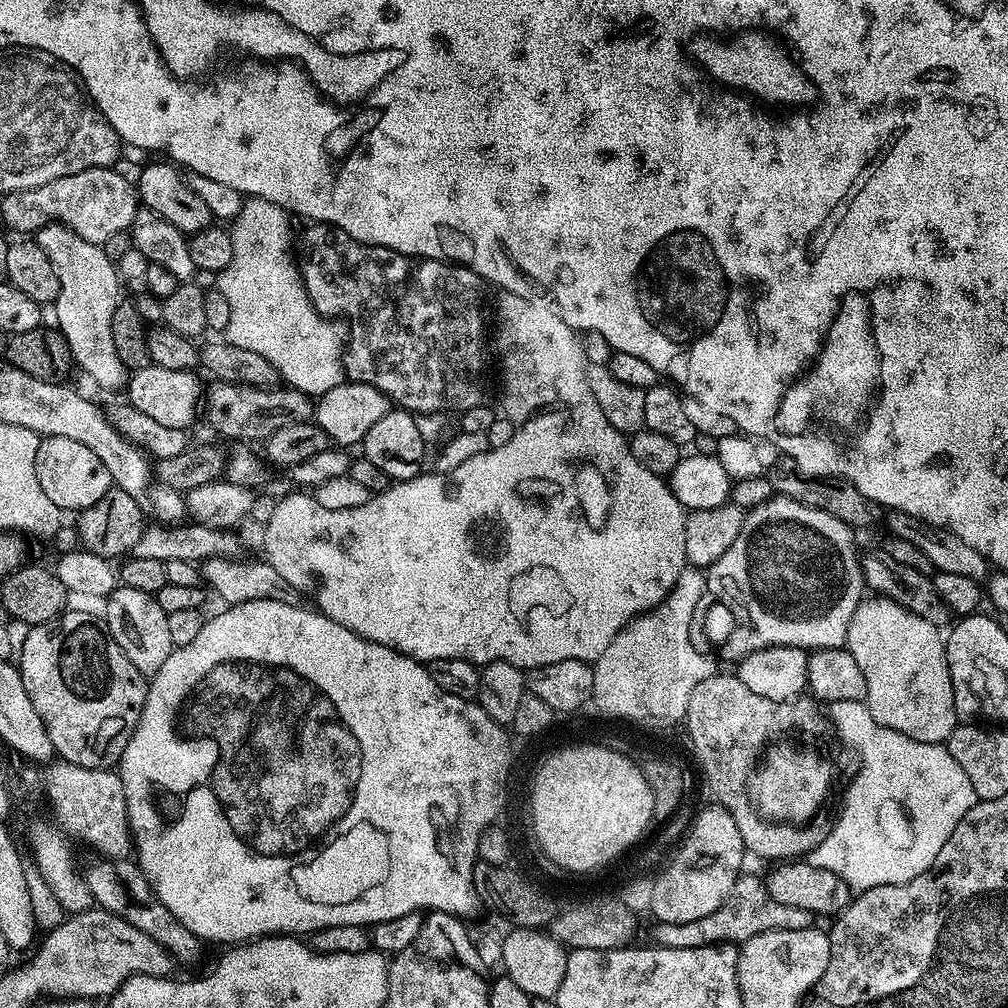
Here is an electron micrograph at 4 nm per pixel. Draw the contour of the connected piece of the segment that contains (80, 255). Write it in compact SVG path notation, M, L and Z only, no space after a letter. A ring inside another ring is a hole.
M49 222L34 236L39 248L46 254L55 289L56 324L61 336L68 344L68 351L80 363L80 368L96 380L100 388L123 389L128 383L129 369L124 366L116 353L111 336L111 318L121 299L122 281L115 263L105 254L101 245L78 238L64 224Z

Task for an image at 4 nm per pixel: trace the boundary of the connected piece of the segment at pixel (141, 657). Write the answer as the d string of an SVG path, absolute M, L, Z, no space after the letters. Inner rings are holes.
M123 586L113 589L106 597L104 605L106 606L102 620L106 625L108 635L118 642L118 646L124 651L126 658L130 658L130 662L134 662L134 666L138 666L138 670L145 678L150 678L160 669L162 662L166 662L166 658L170 658L174 647L170 642L170 630L166 623L168 613L162 610L162 606L158 606L153 593Z

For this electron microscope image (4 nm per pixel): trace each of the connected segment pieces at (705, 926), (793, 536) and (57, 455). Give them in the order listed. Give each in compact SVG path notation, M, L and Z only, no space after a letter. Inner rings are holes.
M741 874L734 882L734 890L726 894L726 902L722 902L714 914L706 914L706 918L698 918L695 922L657 923L652 936L662 948L697 948L725 942L739 946L754 938L754 934L762 934L766 930L802 930L813 927L813 924L812 913L774 902L768 893L767 883L761 877L759 880L756 876Z
M774 494L766 502L747 509L738 538L734 538L732 543L732 552L740 552L741 560L736 554L718 558L710 566L710 576L712 572L716 580L736 579L740 584L752 584L757 580L760 584L772 584L776 592L784 592L797 584L800 593L796 600L800 604L789 606L788 612L792 616L708 616L704 620L705 638L731 662L739 662L751 652L778 646L805 650L845 647L850 618L854 618L854 610L860 605L866 592L866 585L860 574L858 551L852 545L852 536L853 529L829 512L821 508L811 508L810 505L789 496ZM752 555L757 556L756 564L751 560Z
M61 436L43 437L36 455L36 473L38 474L38 486L42 486L42 490L46 493L46 498L50 498L50 502L54 502L54 506L58 506L65 513L79 514L83 512L85 508L94 506L94 502L102 494L106 494L108 488L113 487L113 482L106 470L106 466L102 466L102 458L98 458L98 454L86 450L86 446L82 446L82 442L74 442L74 438L62 438Z

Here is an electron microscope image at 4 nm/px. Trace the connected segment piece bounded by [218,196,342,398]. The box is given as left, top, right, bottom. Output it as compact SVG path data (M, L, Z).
M253 196L245 199L242 210L237 214L236 219L231 221L230 231L232 234L233 254L230 262L225 266L224 271L218 276L218 290L226 298L226 302L230 302L230 322L228 323L228 331L226 333L226 340L234 346L241 347L245 350L252 350L260 354L266 361L277 368L279 375L282 377L283 383L290 388L296 388L300 392L305 392L307 396L318 398L322 394L326 394L326 390L330 390L334 386L338 386L342 382L342 336L336 333L336 328L331 319L325 318L314 307L311 300L309 300L304 284L298 275L297 265L288 257L288 251L291 250L292 244L294 248L294 232L292 236L292 224L289 213L285 212L283 208L279 208L274 202L266 202L262 198Z

